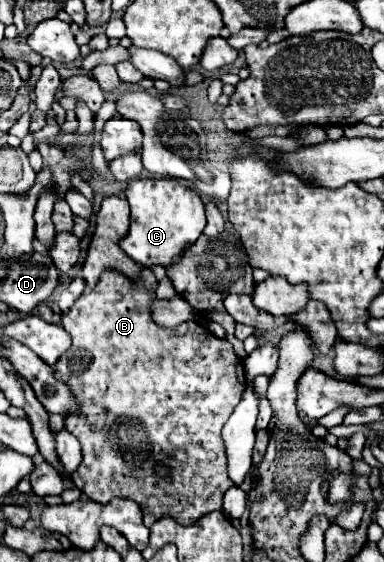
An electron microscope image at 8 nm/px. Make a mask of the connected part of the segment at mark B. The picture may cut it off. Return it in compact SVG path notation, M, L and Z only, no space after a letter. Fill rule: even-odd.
M106 270L100 276L100 282L90 292L84 292L74 302L74 306L66 314L60 316L62 328L72 336L72 346L60 356L60 360L54 366L54 372L56 372L56 378L60 378L68 384L68 388L72 390L72 394L76 394L76 400L82 406L82 412L78 416L68 416L68 420L66 420L66 430L80 440L82 456L84 456L82 466L76 472L72 472L70 478L72 478L74 486L78 490L82 490L94 502L108 504L112 498L134 500L138 506L142 506L144 524L148 528L164 516L172 516L182 526L192 526L202 514L222 510L222 496L232 486L232 480L228 478L228 466L226 466L226 446L222 440L222 426L226 424L234 406L240 402L242 392L246 390L246 376L242 372L242 360L234 354L232 344L216 338L206 326L200 326L198 322L192 322L192 320L184 322L176 328L158 326L152 320L152 300L154 300L154 296L150 292L142 292L138 288L132 288L132 280L126 278L122 272ZM156 462L168 462L168 466L174 468L172 478L168 478L168 482L160 482L160 478L156 478L156 476L152 478L152 464L156 464Z

